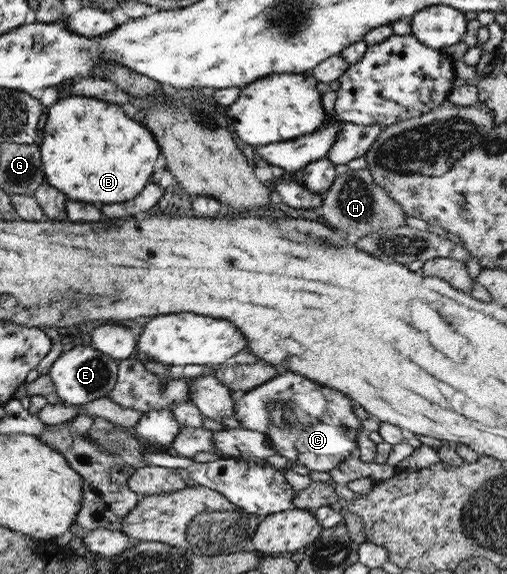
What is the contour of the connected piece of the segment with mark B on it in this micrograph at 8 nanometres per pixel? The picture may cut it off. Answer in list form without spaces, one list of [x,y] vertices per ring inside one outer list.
[[[66,97],[48,106],[43,117],[46,117],[46,127],[40,129],[38,140],[42,174],[46,182],[65,195],[65,200],[78,199],[77,202],[84,201],[97,206],[120,203],[136,197],[150,181],[152,166],[160,154],[160,147],[152,132],[140,123],[128,119],[118,105],[96,101],[90,97]]]

